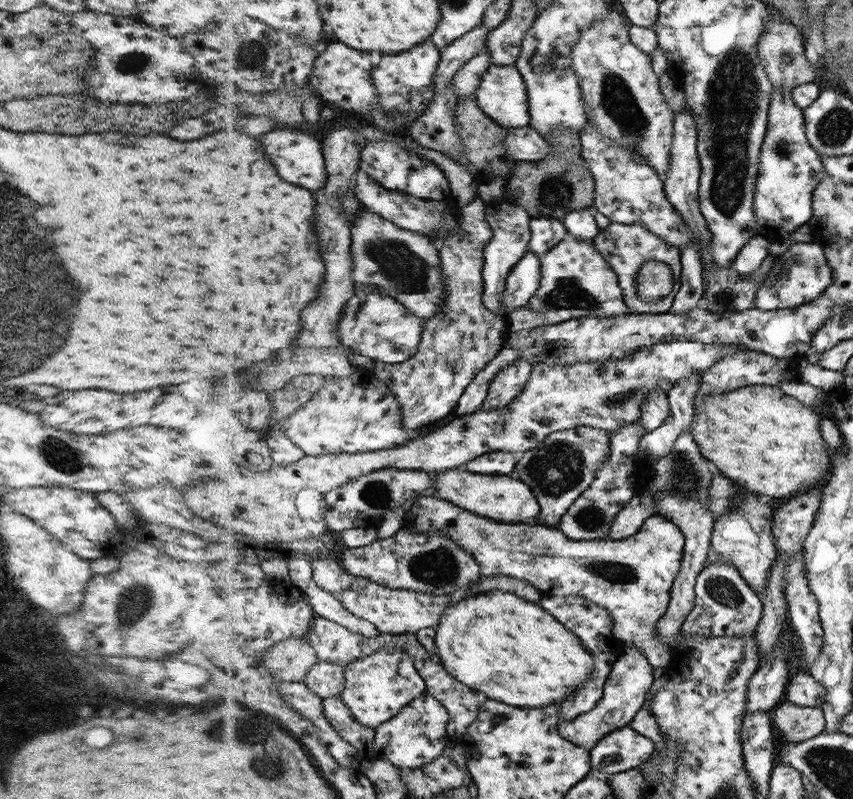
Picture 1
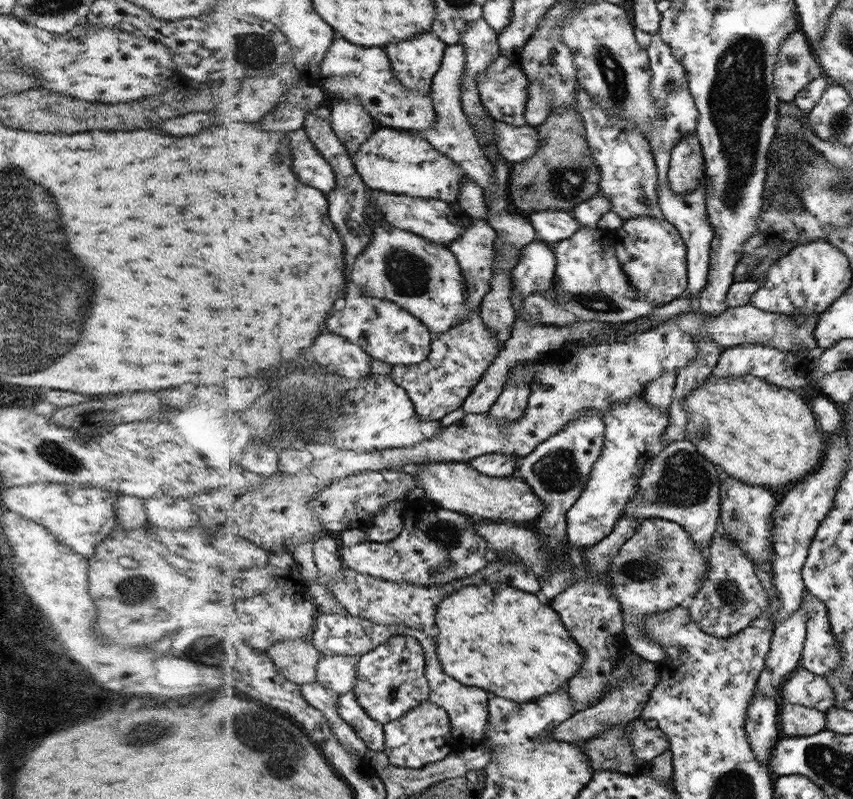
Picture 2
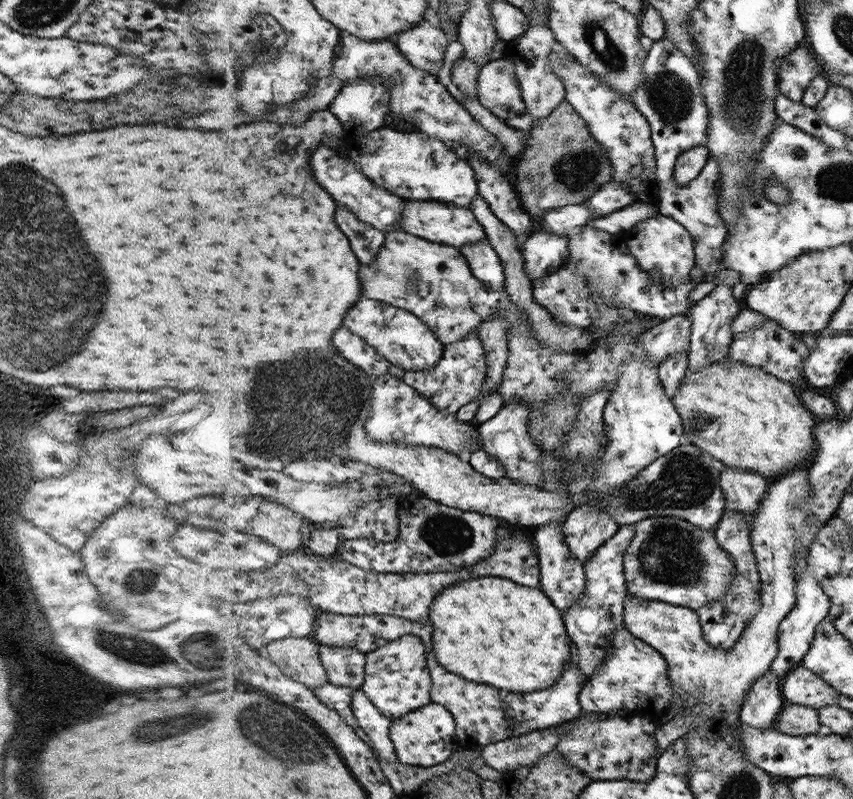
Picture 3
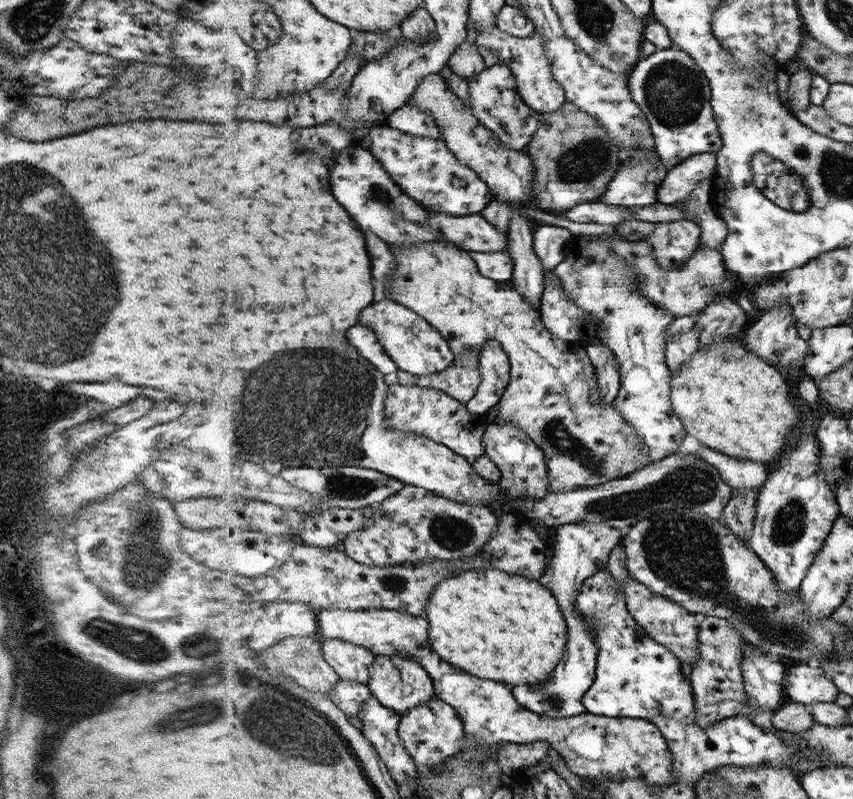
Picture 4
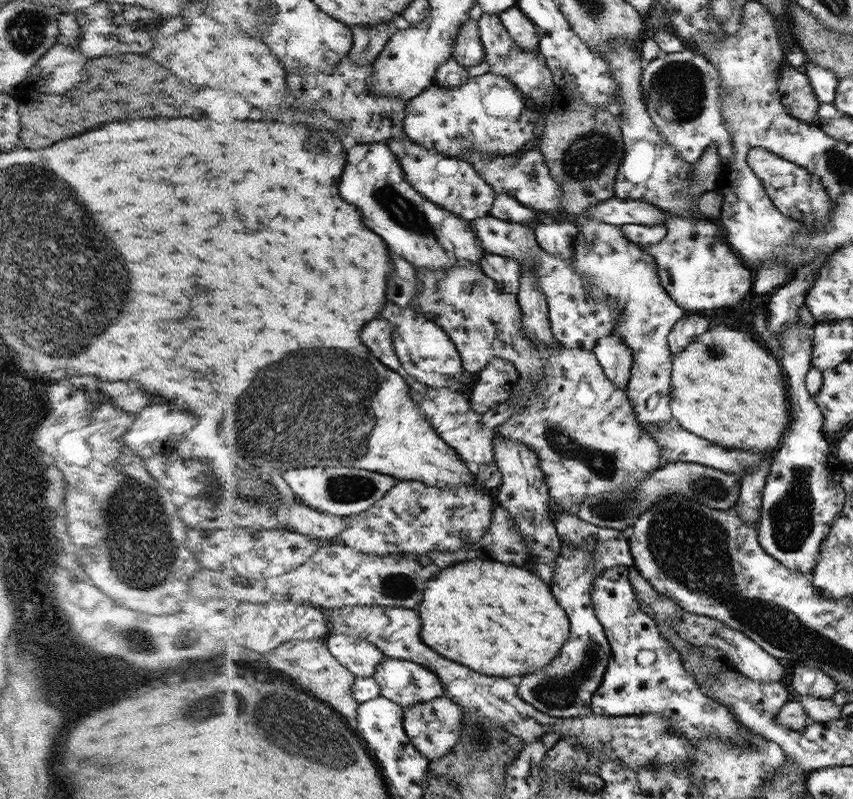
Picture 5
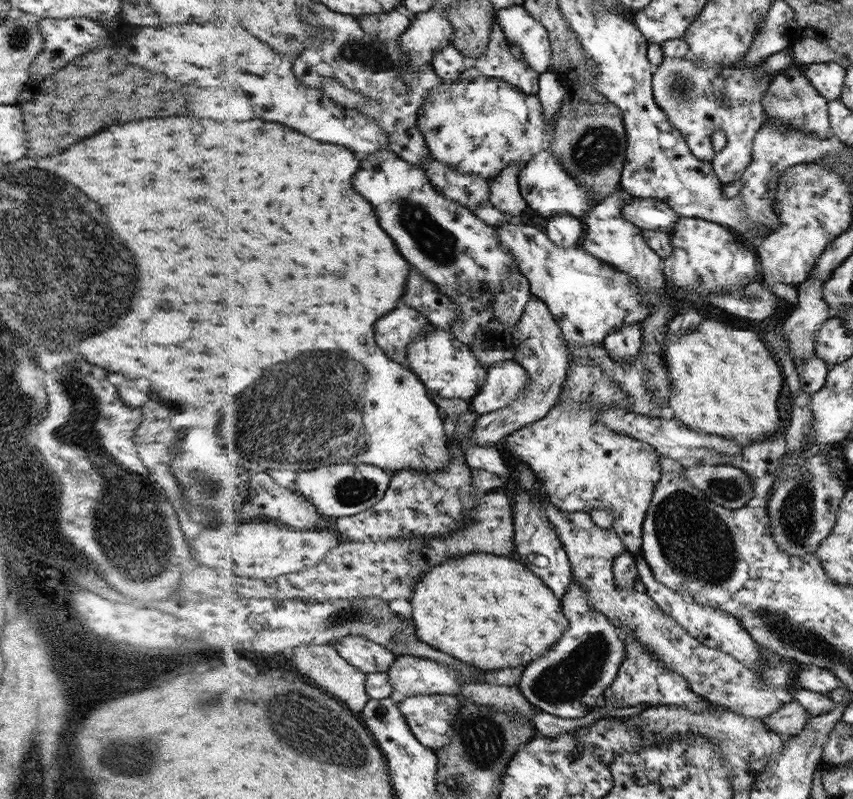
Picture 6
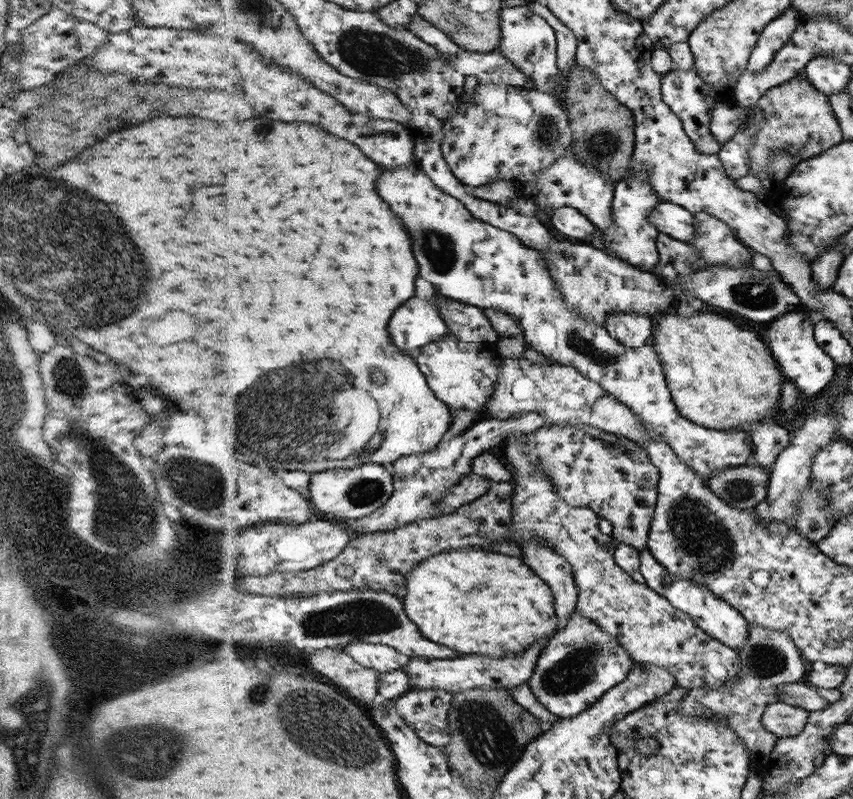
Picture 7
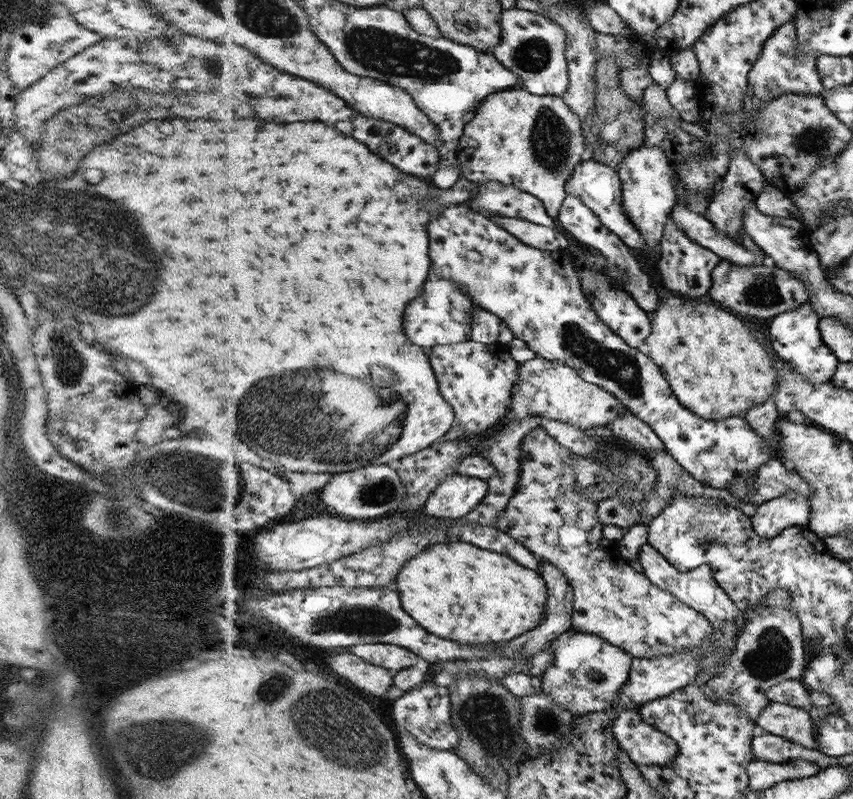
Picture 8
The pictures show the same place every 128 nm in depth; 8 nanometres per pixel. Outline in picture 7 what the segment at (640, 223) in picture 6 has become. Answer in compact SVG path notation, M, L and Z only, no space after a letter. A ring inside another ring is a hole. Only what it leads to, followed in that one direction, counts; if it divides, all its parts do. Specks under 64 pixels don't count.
M660 202L650 213L651 222L660 233L690 243L698 233L694 213L686 210L679 203Z

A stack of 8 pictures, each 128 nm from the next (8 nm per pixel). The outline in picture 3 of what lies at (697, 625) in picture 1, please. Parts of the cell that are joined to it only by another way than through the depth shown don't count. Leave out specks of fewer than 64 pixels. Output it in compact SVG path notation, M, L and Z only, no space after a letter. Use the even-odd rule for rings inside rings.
M734 510L725 511L717 524L716 537L723 549L735 559L735 566L739 568L731 588L719 601L711 601L710 604L696 609L699 614L700 629L703 639L707 640L714 648L731 650L733 644L740 638L740 635L747 627L747 623L761 608L761 591L759 585L759 573L757 560L751 547L751 528L745 521L744 512Z

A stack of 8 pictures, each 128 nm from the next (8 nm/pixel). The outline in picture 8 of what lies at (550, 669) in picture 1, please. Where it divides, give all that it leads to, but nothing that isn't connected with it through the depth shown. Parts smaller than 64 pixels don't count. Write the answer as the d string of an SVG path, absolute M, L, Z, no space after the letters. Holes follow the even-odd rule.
M456 540L456 544L436 544L430 550L426 550L426 554L420 554L418 558L414 558L412 562L408 562L408 566L402 570L400 574L400 592L404 598L404 608L426 628L432 630L432 634L440 634L442 638L448 640L456 640L456 642L464 642L464 644L488 644L488 642L504 642L520 636L526 630L532 630L538 626L543 620L544 613L547 610L547 596L550 592L547 589L545 579L540 575L539 571L530 570L521 563L517 563L515 559L510 560L508 555L498 554L497 552L490 552L490 550L482 550L482 547L468 544Z

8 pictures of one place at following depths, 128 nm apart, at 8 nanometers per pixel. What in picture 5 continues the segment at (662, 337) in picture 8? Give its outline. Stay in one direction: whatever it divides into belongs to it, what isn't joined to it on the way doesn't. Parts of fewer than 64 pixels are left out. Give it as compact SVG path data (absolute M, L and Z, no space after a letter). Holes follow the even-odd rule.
M712 325L706 333L701 334L691 345L686 347L682 353L671 355L671 363L674 364L671 373L671 385L674 387L671 393L671 413L674 415L674 421L686 431L705 438L714 444L725 446L726 448L739 448L753 453L766 454L774 451L774 448L780 444L780 438L788 426L788 408L786 408L786 382L782 368L778 366L776 358L772 358L748 332L738 332L738 330L728 330L725 325Z

